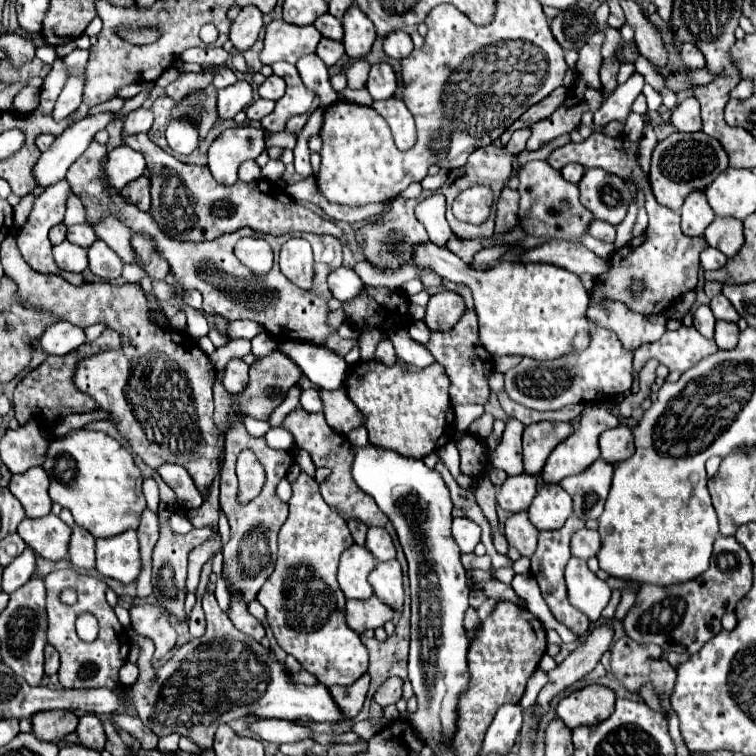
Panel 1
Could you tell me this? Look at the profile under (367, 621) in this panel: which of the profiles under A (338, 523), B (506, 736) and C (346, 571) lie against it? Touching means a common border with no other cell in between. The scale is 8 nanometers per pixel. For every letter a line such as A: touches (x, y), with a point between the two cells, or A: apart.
A: touches (346, 621)
B: apart
C: touches (359, 599)

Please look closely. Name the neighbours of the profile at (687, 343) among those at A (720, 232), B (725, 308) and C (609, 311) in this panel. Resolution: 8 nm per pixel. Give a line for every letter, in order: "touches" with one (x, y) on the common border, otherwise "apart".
A: apart
B: apart
C: touches (650, 342)

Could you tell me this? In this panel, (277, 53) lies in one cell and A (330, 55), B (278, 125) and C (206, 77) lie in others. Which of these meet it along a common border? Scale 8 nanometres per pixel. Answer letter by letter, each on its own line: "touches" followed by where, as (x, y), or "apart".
A: touches (316, 45)
B: touches (282, 61)
C: apart

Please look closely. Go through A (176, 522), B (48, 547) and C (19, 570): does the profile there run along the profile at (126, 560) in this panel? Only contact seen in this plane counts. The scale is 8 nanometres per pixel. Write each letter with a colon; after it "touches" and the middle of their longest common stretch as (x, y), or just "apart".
A: apart
B: apart
C: apart

